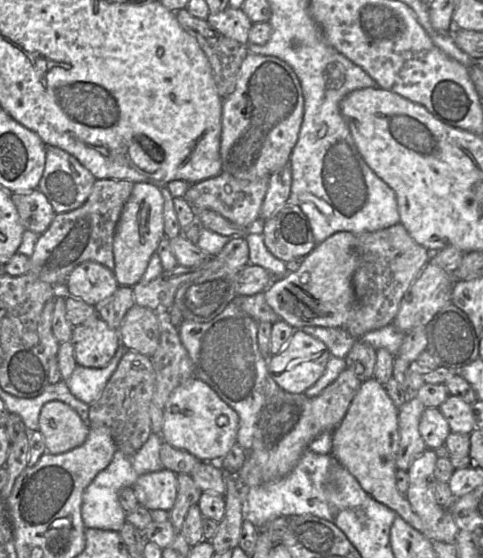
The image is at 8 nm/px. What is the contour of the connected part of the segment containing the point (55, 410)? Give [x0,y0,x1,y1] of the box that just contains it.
[39,401,90,455]

